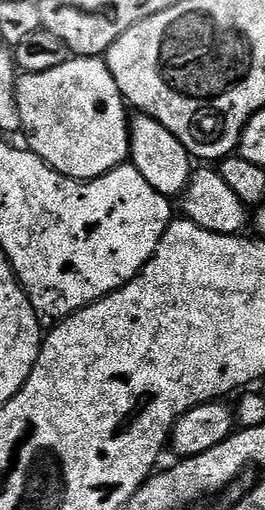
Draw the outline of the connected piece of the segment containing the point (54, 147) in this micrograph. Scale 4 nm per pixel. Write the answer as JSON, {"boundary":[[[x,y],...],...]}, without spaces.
{"boundary":[[[65,58],[54,70],[17,75],[16,109],[28,151],[71,180],[93,180],[129,159],[129,109],[103,59]]]}

